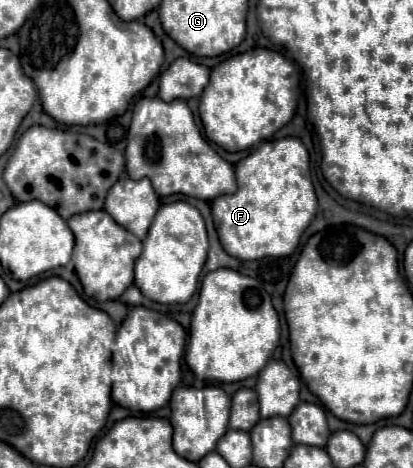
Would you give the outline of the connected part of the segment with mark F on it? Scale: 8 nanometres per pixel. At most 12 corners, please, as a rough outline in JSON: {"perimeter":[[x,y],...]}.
{"perimeter":[[299,138],[235,164],[211,202],[239,260],[291,256],[317,214]]}

